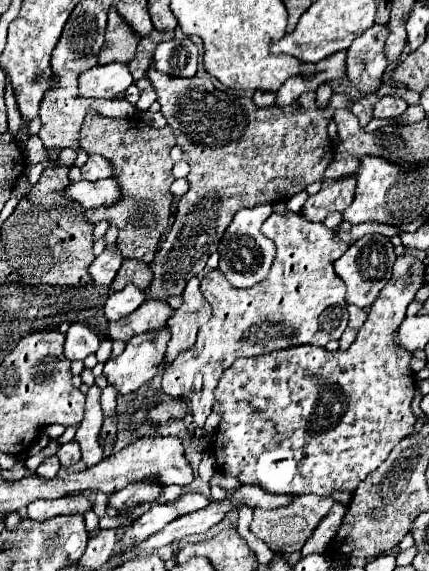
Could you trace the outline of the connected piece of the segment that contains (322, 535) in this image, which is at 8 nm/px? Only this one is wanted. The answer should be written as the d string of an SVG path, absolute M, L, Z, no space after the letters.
M334 503L334 507L330 509L330 513L318 523L318 527L314 529L312 537L306 541L306 545L302 547L302 555L310 555L310 553L324 553L328 549L328 545L332 543L342 517L346 513L346 505L344 503Z

